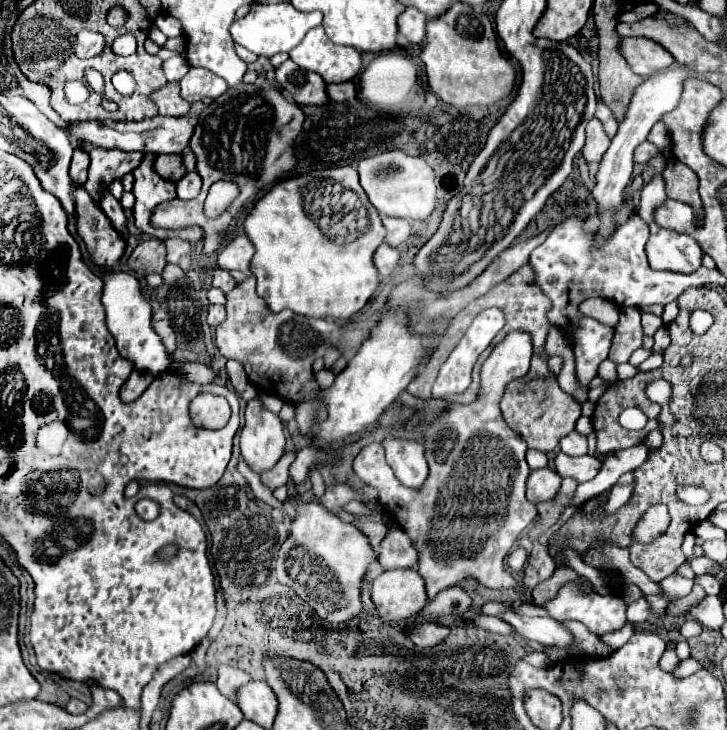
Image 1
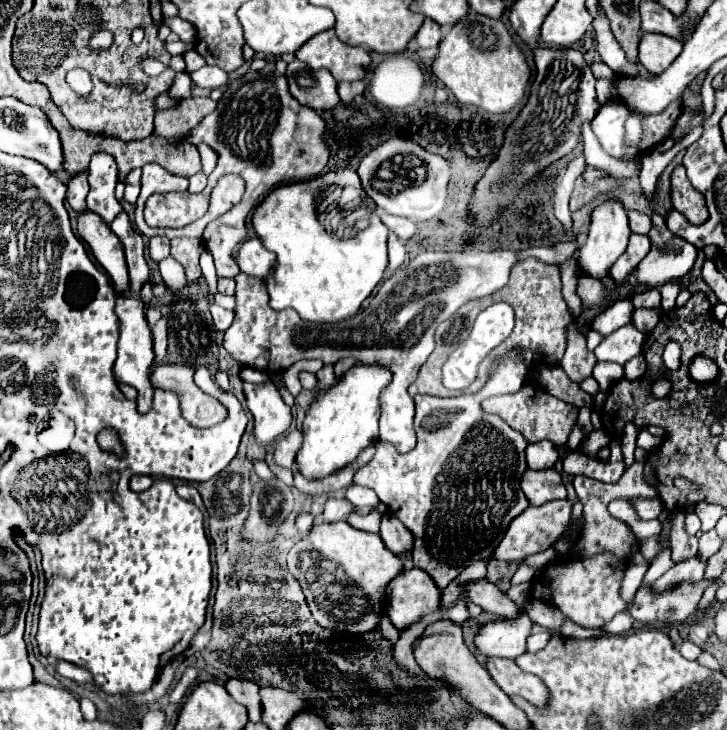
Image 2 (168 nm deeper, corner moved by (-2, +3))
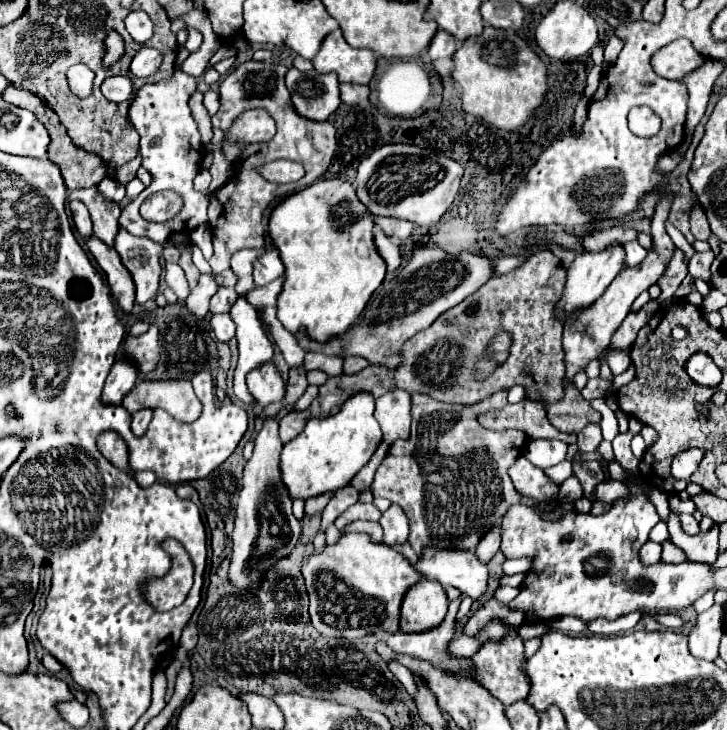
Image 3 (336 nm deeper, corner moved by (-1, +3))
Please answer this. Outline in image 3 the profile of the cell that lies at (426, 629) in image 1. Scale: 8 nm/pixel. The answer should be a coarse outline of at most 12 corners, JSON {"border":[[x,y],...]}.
{"border":[[459,600],[431,630],[383,634],[391,650],[429,662],[471,682],[471,658],[447,650],[455,636]]}

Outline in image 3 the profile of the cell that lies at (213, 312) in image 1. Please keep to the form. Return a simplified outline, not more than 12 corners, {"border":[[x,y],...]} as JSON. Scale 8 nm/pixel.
{"border":[[213,314],[211,328],[221,342],[235,336],[229,314]]}

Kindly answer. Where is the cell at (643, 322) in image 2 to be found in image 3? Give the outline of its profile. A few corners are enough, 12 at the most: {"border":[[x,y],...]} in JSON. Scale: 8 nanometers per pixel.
{"border":[[676,247],[665,274],[657,282],[663,304],[674,297],[687,274],[683,252]]}

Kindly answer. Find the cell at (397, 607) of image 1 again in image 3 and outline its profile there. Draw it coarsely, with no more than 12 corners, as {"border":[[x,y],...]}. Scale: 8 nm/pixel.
{"border":[[421,578],[401,604],[399,630],[439,626],[447,594]]}

